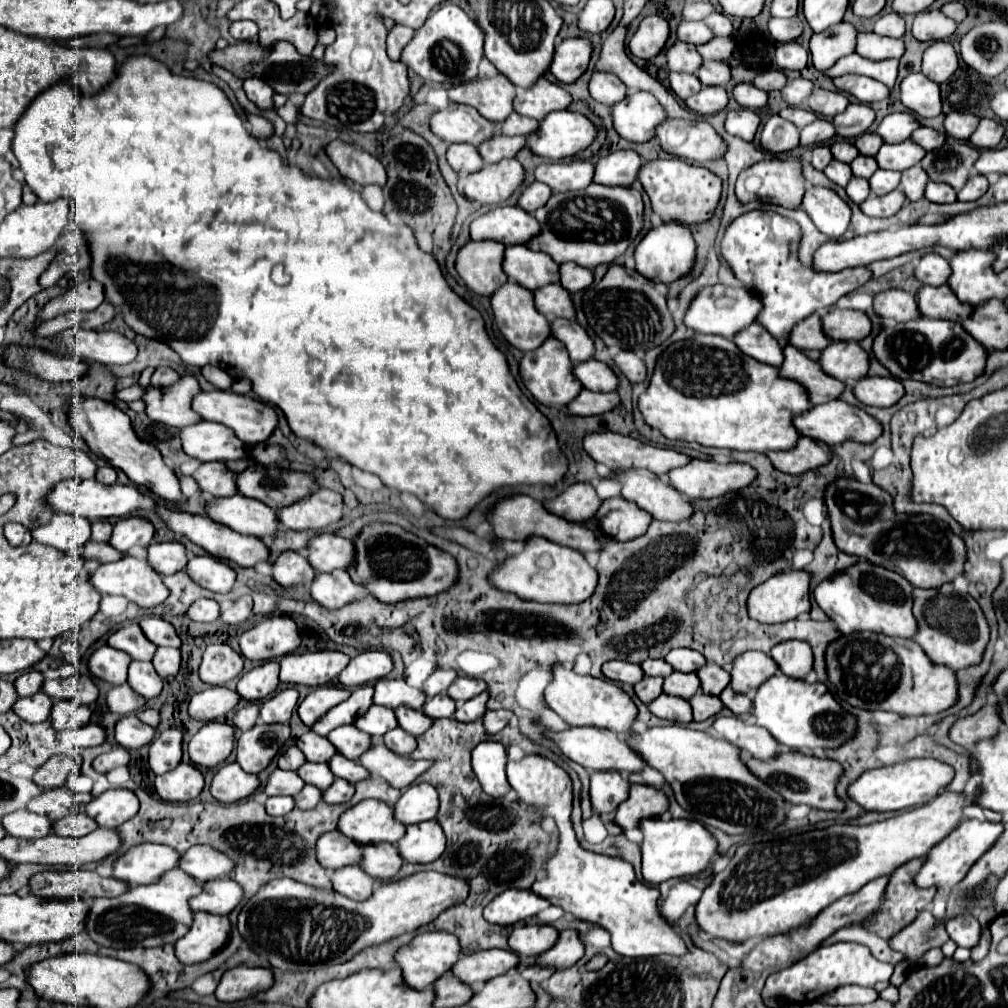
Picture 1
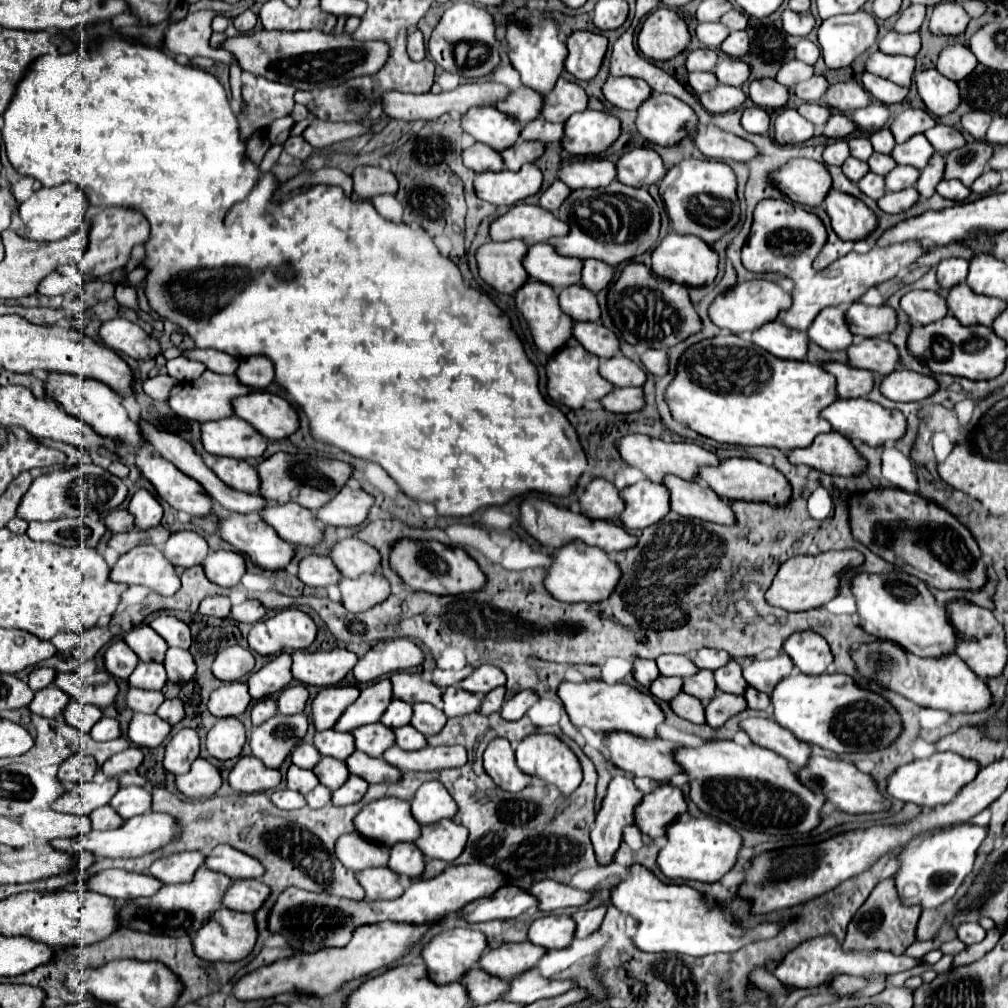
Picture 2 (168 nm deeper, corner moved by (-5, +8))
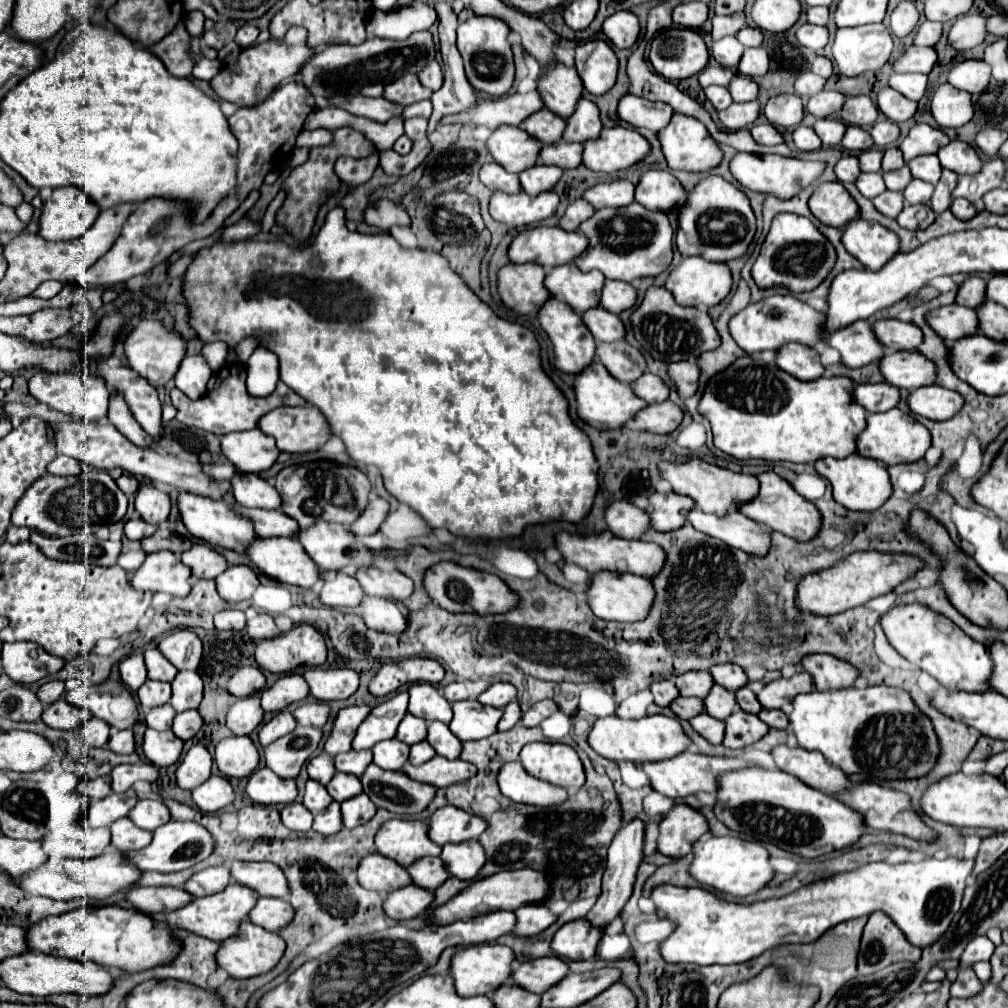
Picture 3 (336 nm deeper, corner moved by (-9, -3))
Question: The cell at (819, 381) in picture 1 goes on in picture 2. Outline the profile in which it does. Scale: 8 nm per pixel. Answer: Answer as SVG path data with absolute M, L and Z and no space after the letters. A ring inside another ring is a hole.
M822 362L818 366L836 376L838 398L860 398L872 390L874 380L868 370L856 370L840 362Z

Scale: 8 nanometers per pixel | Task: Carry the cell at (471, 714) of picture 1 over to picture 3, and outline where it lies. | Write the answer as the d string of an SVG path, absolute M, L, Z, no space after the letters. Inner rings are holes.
M518 701L508 703L504 707L504 715L502 715L500 723L498 723L498 731L510 731L520 721L520 717L522 717L522 709L520 709Z

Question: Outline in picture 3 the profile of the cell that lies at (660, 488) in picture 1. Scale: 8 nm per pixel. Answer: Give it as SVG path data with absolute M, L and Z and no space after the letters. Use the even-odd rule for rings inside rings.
M694 509L686 517L688 523L694 525L694 529L710 537L716 537L734 549L742 549L758 557L764 557L770 551L772 531L766 525L756 523L738 511L732 511L728 517L716 517L700 509Z

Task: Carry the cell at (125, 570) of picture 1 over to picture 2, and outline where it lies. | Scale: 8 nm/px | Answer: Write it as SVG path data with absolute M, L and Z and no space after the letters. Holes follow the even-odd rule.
M136 546L122 554L110 570L110 580L148 586L160 596L172 596L180 588L174 566L156 546Z

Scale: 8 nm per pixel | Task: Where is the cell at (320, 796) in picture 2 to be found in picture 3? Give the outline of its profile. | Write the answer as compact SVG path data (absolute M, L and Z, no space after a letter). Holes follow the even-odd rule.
M332 803L328 809L314 815L314 829L322 835L334 835L342 829L342 815L340 815L340 803Z

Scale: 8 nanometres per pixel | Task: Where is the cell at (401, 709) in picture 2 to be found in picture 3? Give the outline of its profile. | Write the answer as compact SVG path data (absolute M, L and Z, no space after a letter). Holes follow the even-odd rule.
M406 715L398 727L398 735L396 739L404 741L406 745L414 745L414 743L420 743L428 737L428 727L426 727L426 721L420 719L420 717L414 717L414 715Z

